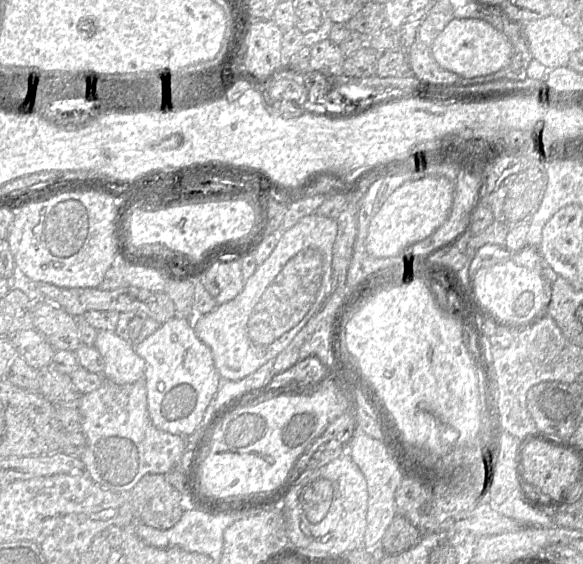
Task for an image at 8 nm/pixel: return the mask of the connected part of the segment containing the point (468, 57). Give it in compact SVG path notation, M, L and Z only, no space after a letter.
M452 19L435 38L431 54L437 64L462 78L494 74L506 67L512 57L512 44L501 31L481 19Z

